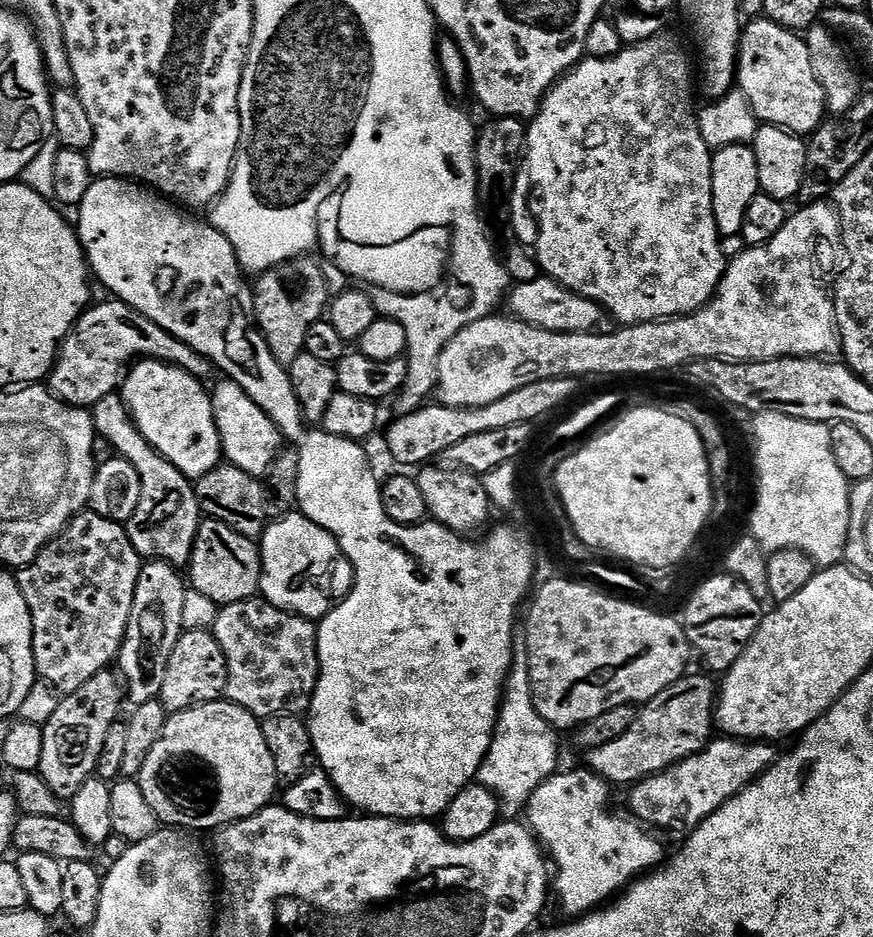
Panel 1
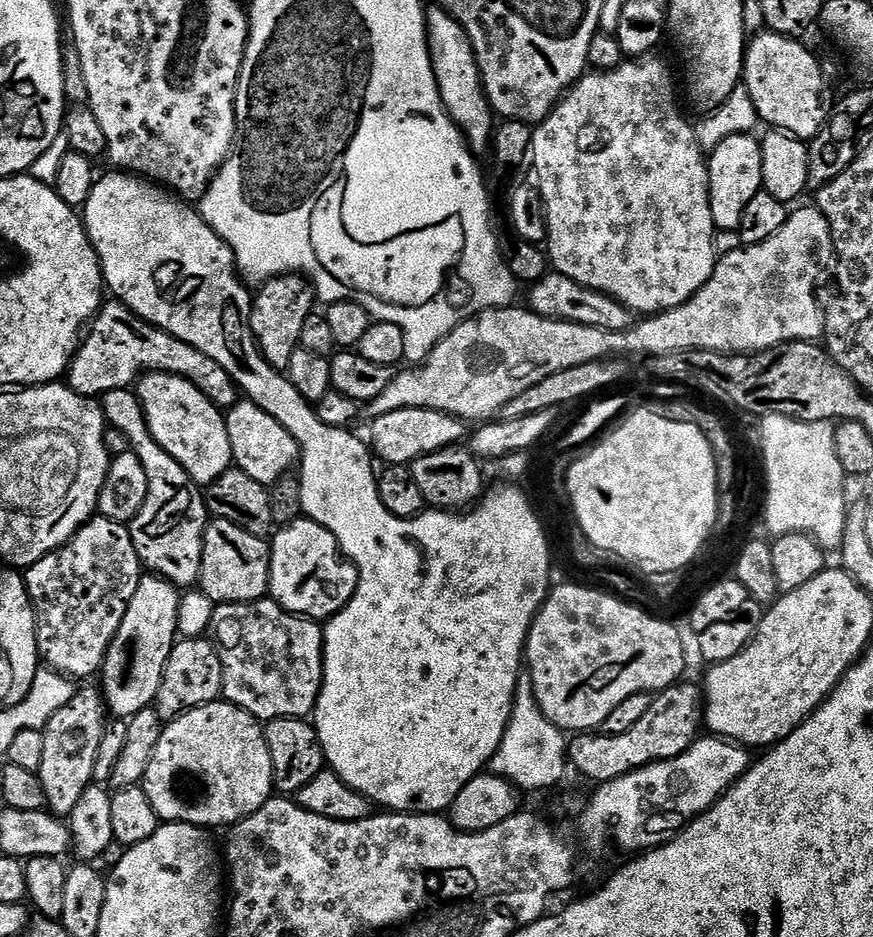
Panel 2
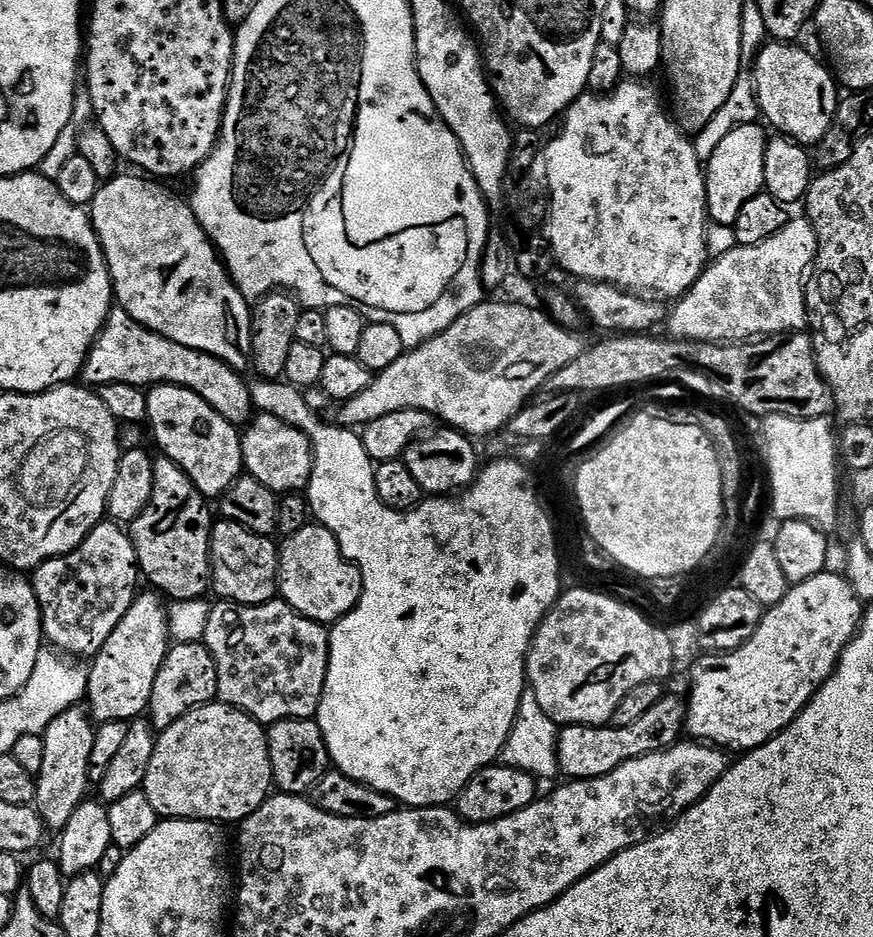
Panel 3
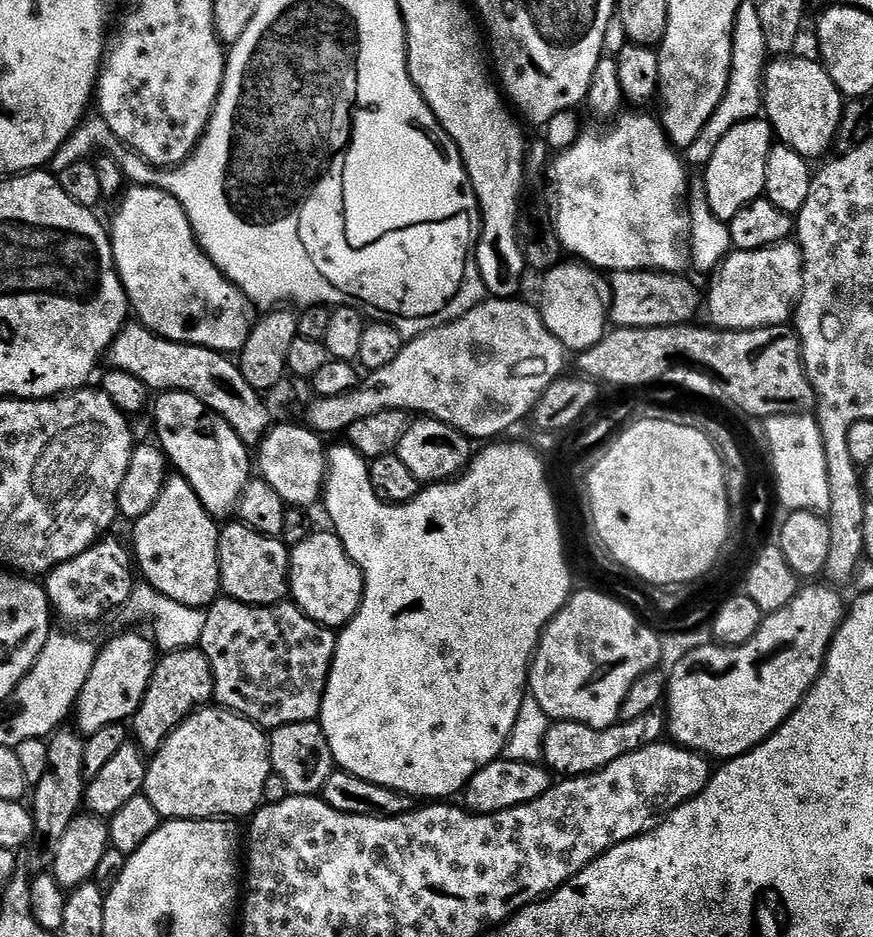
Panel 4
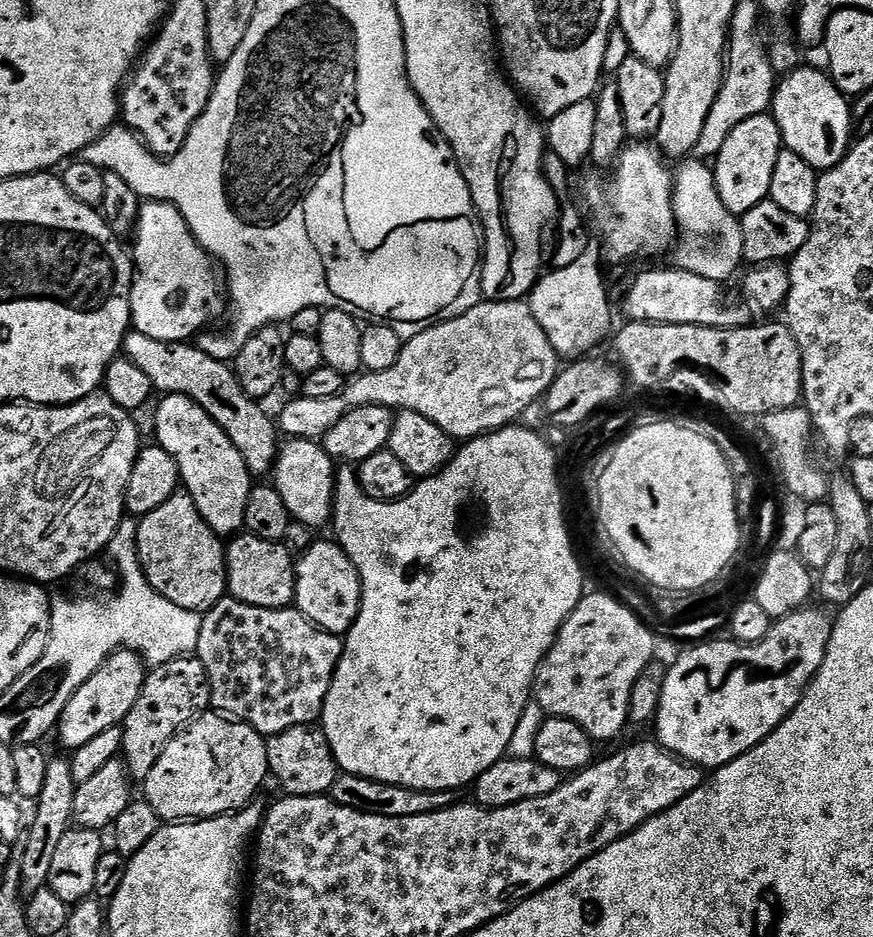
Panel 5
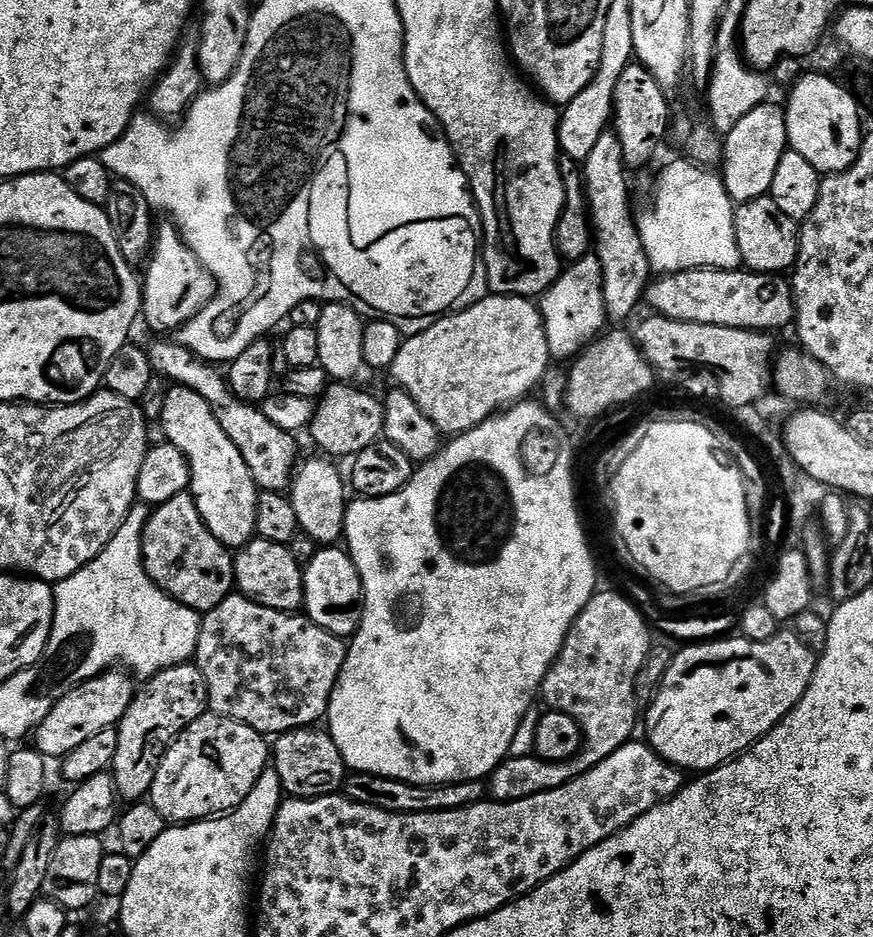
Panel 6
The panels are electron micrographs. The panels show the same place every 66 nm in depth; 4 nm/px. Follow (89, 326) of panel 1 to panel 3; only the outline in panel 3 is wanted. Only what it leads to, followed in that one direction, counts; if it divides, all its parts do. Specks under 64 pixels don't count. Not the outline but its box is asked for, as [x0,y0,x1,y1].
[82,306,254,426]

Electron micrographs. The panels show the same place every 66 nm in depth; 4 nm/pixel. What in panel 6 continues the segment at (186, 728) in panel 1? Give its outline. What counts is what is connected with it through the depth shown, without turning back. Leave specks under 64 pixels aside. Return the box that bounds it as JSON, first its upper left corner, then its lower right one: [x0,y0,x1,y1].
[150,714,270,826]

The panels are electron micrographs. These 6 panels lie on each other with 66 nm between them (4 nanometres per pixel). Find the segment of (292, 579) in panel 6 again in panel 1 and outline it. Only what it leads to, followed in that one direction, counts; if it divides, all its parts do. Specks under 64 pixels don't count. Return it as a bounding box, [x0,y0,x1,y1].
[186,519,262,606]

